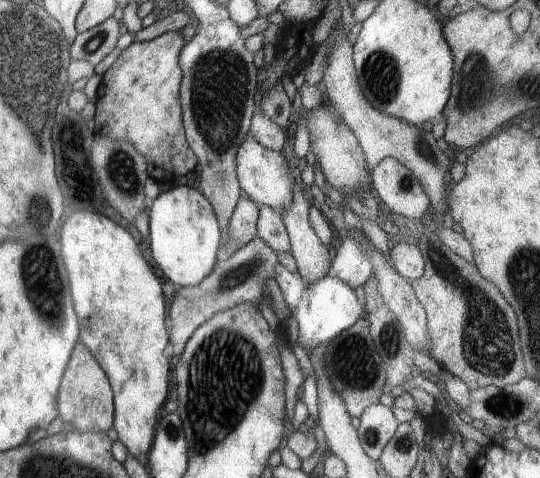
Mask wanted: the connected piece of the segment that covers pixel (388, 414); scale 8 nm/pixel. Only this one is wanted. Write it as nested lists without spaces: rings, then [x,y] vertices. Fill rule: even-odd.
[[[378,403],[369,405],[360,414],[357,436],[364,453],[371,460],[376,461],[380,457],[382,448],[399,424],[390,410]]]

